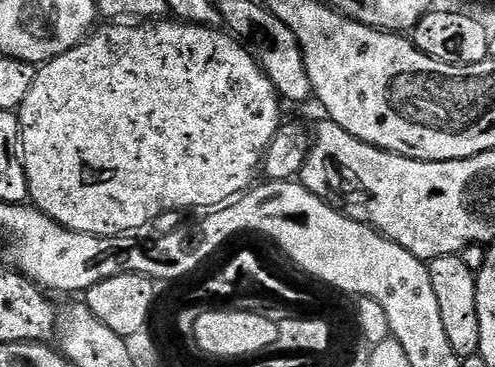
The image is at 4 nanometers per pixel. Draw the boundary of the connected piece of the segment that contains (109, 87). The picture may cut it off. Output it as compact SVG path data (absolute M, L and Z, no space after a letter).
M173 18L156 22L113 22L105 27L109 28L98 27L81 43L67 50L67 54L40 65L35 82L31 82L31 90L27 90L27 98L23 98L19 109L21 159L25 162L32 207L72 232L123 236L136 233L136 228L151 223L164 212L181 212L184 208L214 210L236 200L258 179L259 165L264 161L271 138L275 138L283 123L282 101L261 65L253 59L253 53L220 27L205 28L202 24L187 24Z

